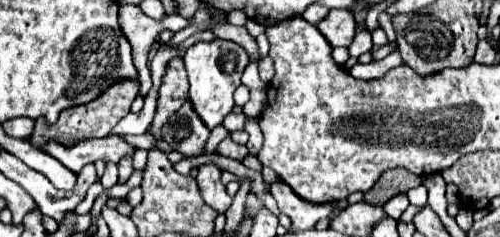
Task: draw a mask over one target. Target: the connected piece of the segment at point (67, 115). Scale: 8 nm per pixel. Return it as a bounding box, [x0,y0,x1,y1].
[31,80,139,146]

